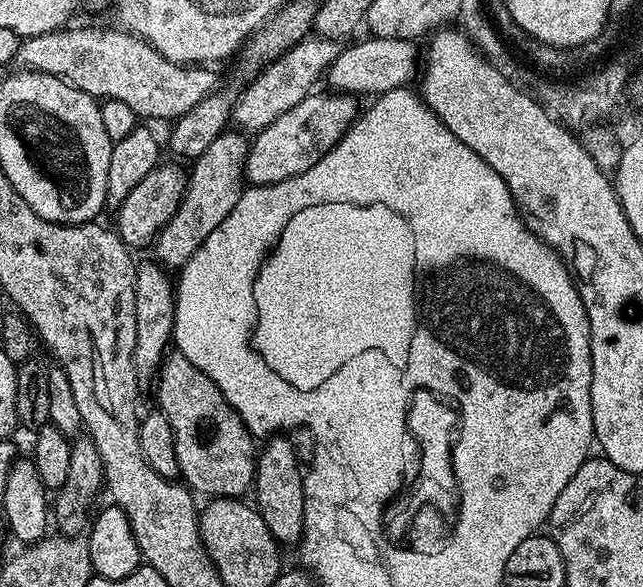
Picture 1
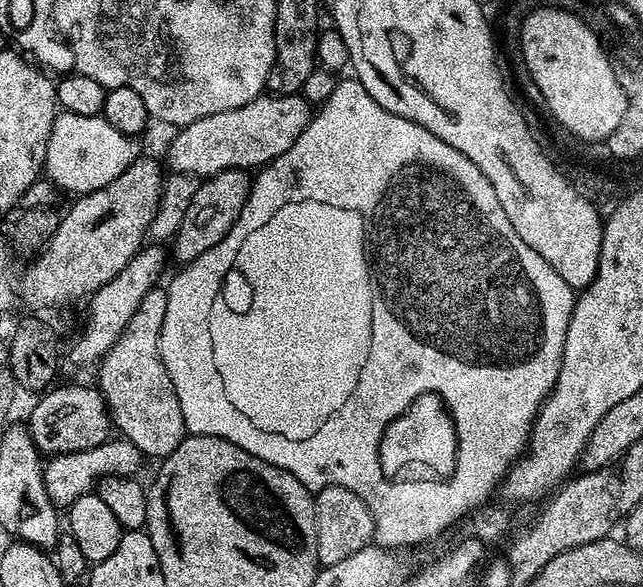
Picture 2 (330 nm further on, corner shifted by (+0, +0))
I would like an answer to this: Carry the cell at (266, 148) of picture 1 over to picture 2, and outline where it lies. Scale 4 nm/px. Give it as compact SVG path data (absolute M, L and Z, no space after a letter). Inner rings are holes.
M231 168L197 183L194 198L190 198L190 206L186 206L186 218L182 218L182 226L176 231L174 243L171 245L177 265L192 264L202 254L206 254L210 246L218 246L218 242L226 238L238 214L242 214L242 206L246 206L252 182L253 177L245 169Z

